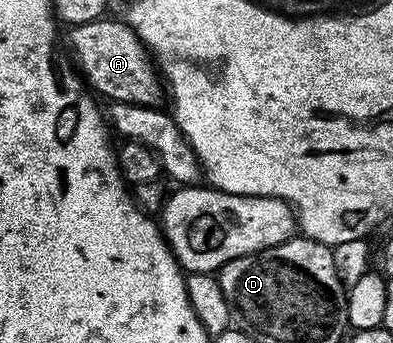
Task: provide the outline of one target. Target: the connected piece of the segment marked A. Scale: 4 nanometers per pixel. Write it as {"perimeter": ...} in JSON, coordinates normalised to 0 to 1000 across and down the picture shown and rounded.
{"perimeter":[[[265,47],[204,76],[181,76],[178,166],[214,242],[254,289],[402,312],[420,286],[420,239],[387,160],[321,61],[290,64]]]}

